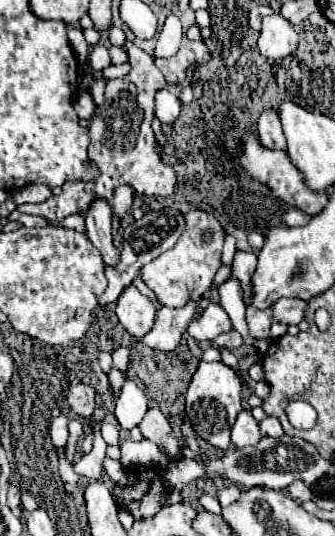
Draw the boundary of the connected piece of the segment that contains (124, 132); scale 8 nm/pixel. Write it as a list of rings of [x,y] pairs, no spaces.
[[[126,40],[124,48],[128,50],[128,60],[132,70],[124,78],[108,80],[104,92],[104,104],[96,110],[96,116],[90,124],[90,150],[88,154],[96,160],[98,168],[102,170],[100,180],[96,184],[64,184],[60,196],[52,196],[44,204],[22,204],[18,206],[20,212],[36,214],[46,218],[48,222],[60,222],[70,214],[84,214],[88,212],[94,200],[112,200],[114,190],[122,184],[128,184],[134,194],[142,196],[170,196],[174,192],[176,174],[174,170],[162,162],[156,140],[152,132],[154,120],[154,96],[162,90],[168,82],[162,72],[156,68],[154,58],[144,50],[136,48],[130,40]]]

